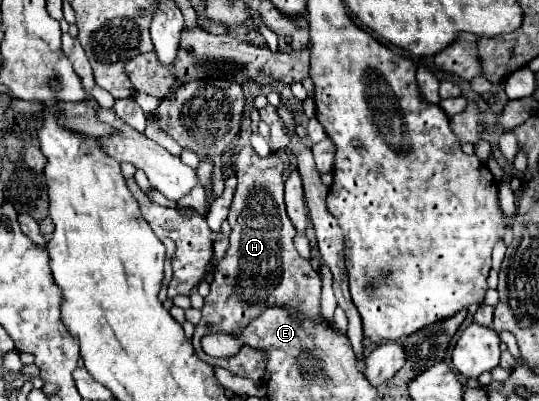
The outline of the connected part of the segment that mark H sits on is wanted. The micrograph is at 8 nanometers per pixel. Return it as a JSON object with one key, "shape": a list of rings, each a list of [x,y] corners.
{"shape":[[[243,146],[237,152],[237,188],[227,216],[227,222],[233,228],[229,236],[229,250],[213,274],[211,292],[201,308],[203,318],[195,326],[193,334],[193,348],[201,360],[211,366],[223,366],[229,372],[251,380],[259,380],[263,376],[263,354],[257,354],[257,350],[249,346],[241,346],[241,350],[231,358],[213,358],[203,352],[201,338],[215,332],[241,336],[243,328],[269,306],[297,308],[309,316],[317,316],[321,310],[321,276],[313,270],[309,260],[297,254],[293,246],[295,228],[285,212],[283,172],[285,164],[275,152],[265,158],[261,158],[251,146]]]}

